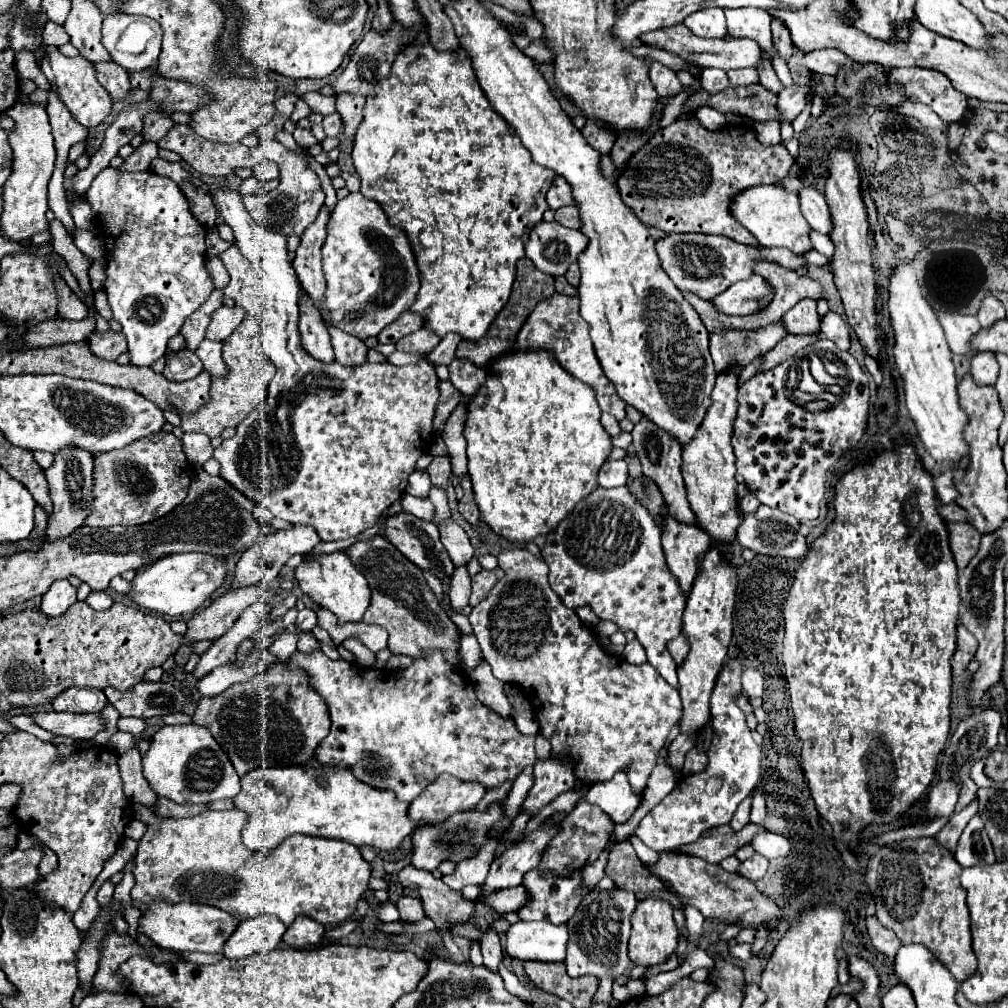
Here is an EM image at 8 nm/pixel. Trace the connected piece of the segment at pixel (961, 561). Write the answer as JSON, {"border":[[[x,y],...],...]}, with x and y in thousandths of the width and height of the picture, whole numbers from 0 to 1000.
{"border":[[[938,519],[942,545],[948,557],[948,563],[958,563],[960,555],[964,555],[972,543],[974,531],[970,531],[964,523],[958,523],[958,519]]]}

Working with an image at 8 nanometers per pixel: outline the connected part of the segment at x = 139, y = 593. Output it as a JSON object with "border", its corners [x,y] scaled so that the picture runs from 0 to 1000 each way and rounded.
{"border":[[[179,549],[179,551],[165,551],[151,563],[143,566],[135,566],[135,572],[131,576],[131,588],[127,590],[135,600],[149,604],[159,610],[179,612],[192,608],[198,604],[208,590],[222,580],[222,574],[226,570],[224,555],[214,553],[208,549]]]}

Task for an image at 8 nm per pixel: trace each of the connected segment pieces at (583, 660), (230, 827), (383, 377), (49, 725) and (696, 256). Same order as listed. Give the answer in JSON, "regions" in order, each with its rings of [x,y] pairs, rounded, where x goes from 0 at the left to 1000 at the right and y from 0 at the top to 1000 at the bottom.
{"regions":[[[[508,543],[508,545],[500,545],[496,551],[494,551],[494,563],[502,568],[488,584],[486,588],[468,604],[466,608],[466,618],[470,622],[470,630],[478,642],[478,648],[480,648],[480,656],[488,662],[488,670],[492,674],[496,674],[498,678],[510,678],[514,682],[518,682],[518,686],[526,686],[526,674],[530,674],[530,670],[534,670],[534,719],[536,719],[536,729],[542,731],[546,737],[548,737],[548,749],[569,749],[573,753],[571,761],[569,761],[569,769],[573,773],[581,773],[585,777],[591,777],[591,775],[597,775],[597,773],[605,773],[605,769],[609,769],[611,765],[617,765],[621,763],[621,769],[625,773],[625,779],[629,781],[629,785],[637,785],[643,777],[643,771],[647,767],[647,763],[651,761],[651,753],[653,753],[653,747],[665,727],[665,723],[673,717],[673,713],[677,711],[677,695],[675,695],[675,689],[669,682],[665,682],[655,670],[653,666],[645,660],[645,658],[639,658],[639,660],[627,660],[623,658],[619,652],[611,652],[611,650],[605,650],[597,644],[597,640],[593,638],[593,634],[589,632],[589,628],[573,614],[573,610],[560,602],[558,596],[554,594],[554,590],[550,590],[550,586],[546,584],[544,580],[544,563],[538,555],[530,553],[526,547],[522,547],[520,543]]],[[[149,803],[141,811],[145,816],[145,826],[137,836],[137,846],[133,852],[133,880],[131,892],[149,896],[157,890],[165,894],[179,896],[202,896],[226,904],[238,914],[254,910],[258,906],[270,906],[284,918],[290,918],[296,908],[310,910],[319,918],[341,916],[353,902],[355,892],[365,882],[367,856],[359,852],[357,842],[349,836],[321,830],[288,828],[270,844],[246,844],[238,836],[238,824],[242,820],[242,807],[236,803],[228,805],[202,805],[194,811],[183,813],[159,813]]],[[[214,186],[208,189],[208,193],[222,221],[230,225],[234,243],[238,245],[236,247],[234,243],[230,243],[226,249],[218,253],[222,265],[228,271],[228,281],[222,287],[222,293],[230,295],[236,305],[244,307],[244,314],[222,338],[220,354],[226,362],[226,372],[222,376],[210,378],[210,398],[204,404],[200,404],[196,412],[179,412],[181,428],[216,434],[220,426],[234,424],[238,420],[234,424],[234,432],[230,436],[220,438],[220,441],[214,443],[210,451],[218,459],[220,475],[224,475],[232,485],[242,489],[248,497],[262,501],[272,513],[278,513],[288,519],[310,521],[319,537],[353,533],[359,527],[371,523],[375,513],[395,493],[399,493],[405,479],[405,471],[411,467],[413,455],[419,449],[425,449],[425,439],[429,439],[429,416],[437,392],[435,374],[431,366],[433,362],[444,362],[450,356],[450,348],[458,334],[454,330],[444,330],[431,344],[431,348],[427,348],[427,352],[419,354],[415,362],[393,364],[387,360],[363,360],[359,364],[337,364],[335,360],[315,360],[302,348],[298,340],[298,283],[290,259],[286,255],[284,233],[254,223],[248,217],[240,201],[240,193],[236,189]]],[[[48,705],[48,707],[36,707],[32,711],[42,723],[52,725],[54,729],[73,731],[73,733],[91,733],[97,725],[105,723],[105,717],[99,707],[75,709],[75,707]]],[[[671,231],[663,233],[661,237],[651,239],[651,249],[657,259],[657,267],[663,271],[667,281],[675,289],[685,289],[700,299],[706,299],[708,293],[720,289],[730,279],[742,277],[746,273],[748,257],[766,257],[768,261],[784,267],[794,267],[800,265],[800,257],[794,253],[788,253],[782,247],[748,247],[740,245],[736,241],[728,241],[726,237],[720,235],[710,235],[710,233],[696,233],[696,231]]]]}

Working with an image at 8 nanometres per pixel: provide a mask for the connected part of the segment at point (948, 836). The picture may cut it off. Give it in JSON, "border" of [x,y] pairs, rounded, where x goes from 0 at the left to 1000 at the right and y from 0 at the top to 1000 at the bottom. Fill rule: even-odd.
{"border":[[[964,795],[964,797],[962,797],[962,801],[954,803],[952,807],[946,807],[946,809],[944,809],[944,813],[942,813],[942,816],[940,816],[940,818],[938,818],[931,828],[929,828],[931,838],[935,838],[935,840],[938,840],[942,846],[946,846],[948,836],[950,836],[950,832],[952,832],[952,828],[954,828],[956,820],[960,818],[960,814],[962,814],[968,807],[970,807],[968,795]]]}

